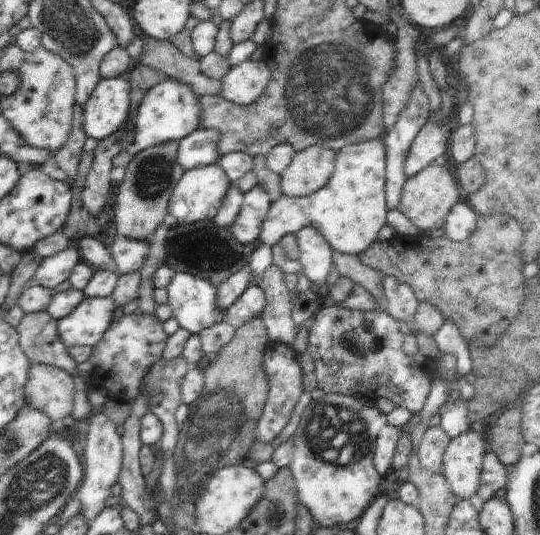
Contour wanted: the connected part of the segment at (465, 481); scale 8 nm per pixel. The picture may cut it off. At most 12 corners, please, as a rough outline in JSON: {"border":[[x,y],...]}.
{"border":[[480,430],[450,440],[443,473],[460,499],[479,489],[488,449]]}

